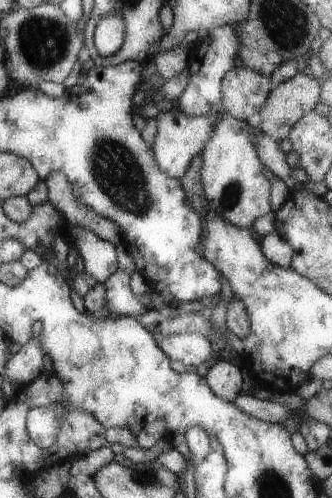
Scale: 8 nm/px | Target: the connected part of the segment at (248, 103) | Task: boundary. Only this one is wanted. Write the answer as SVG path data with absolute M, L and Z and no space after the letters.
M295 60L280 63L269 75L261 75L245 66L228 69L221 80L220 113L245 121L261 109L274 87L297 73L295 66Z

